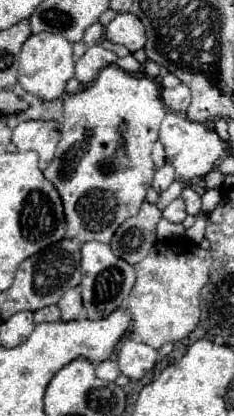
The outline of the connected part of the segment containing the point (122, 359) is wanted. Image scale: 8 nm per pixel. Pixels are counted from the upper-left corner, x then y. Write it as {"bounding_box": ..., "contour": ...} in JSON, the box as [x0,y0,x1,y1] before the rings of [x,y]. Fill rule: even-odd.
{"bounding_box":[117,339,157,379],"contour":[[[123,339],[117,351],[119,371],[129,379],[141,379],[157,361],[157,351],[137,339]]]}

